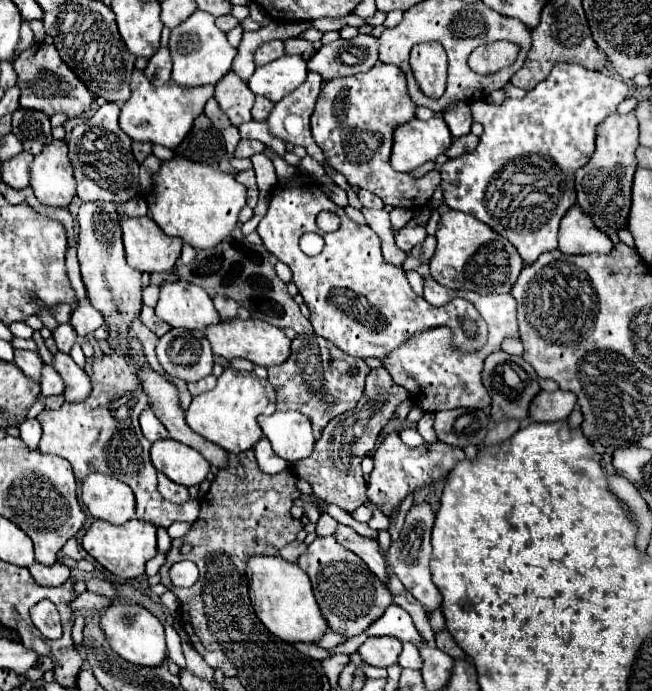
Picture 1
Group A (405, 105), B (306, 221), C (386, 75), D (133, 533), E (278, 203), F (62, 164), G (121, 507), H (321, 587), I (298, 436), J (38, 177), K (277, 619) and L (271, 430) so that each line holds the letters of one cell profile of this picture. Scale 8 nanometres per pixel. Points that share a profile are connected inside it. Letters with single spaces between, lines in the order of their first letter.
A C
B E
D
F J
G
H
I L
K

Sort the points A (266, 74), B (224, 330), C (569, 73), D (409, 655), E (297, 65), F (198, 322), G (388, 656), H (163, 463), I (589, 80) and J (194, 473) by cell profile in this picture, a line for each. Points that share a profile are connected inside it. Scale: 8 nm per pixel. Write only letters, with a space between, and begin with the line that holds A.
A E
B
C I
D
F
G
H J

